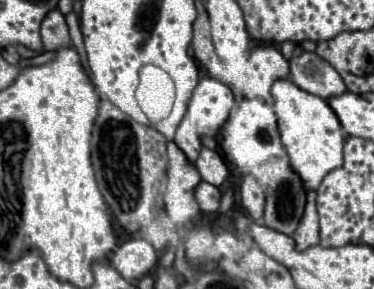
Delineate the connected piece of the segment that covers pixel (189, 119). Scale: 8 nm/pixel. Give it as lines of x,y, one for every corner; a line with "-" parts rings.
202,78
190,98
188,110
184,120
180,122
176,136
174,136
174,144
186,154
188,162
194,164
198,154
200,154
200,138
202,136
216,136
216,130
220,130
220,122
224,122
224,118
228,118
228,110
234,106
234,96
232,90
228,86
224,86
222,82
214,80
214,78

